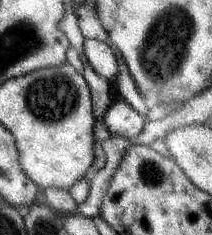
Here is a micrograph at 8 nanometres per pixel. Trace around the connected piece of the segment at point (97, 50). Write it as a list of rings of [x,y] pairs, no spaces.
[[[95,39],[84,40],[84,54],[87,62],[95,69],[95,72],[105,80],[118,78],[119,64],[117,64],[116,48],[109,42]]]

